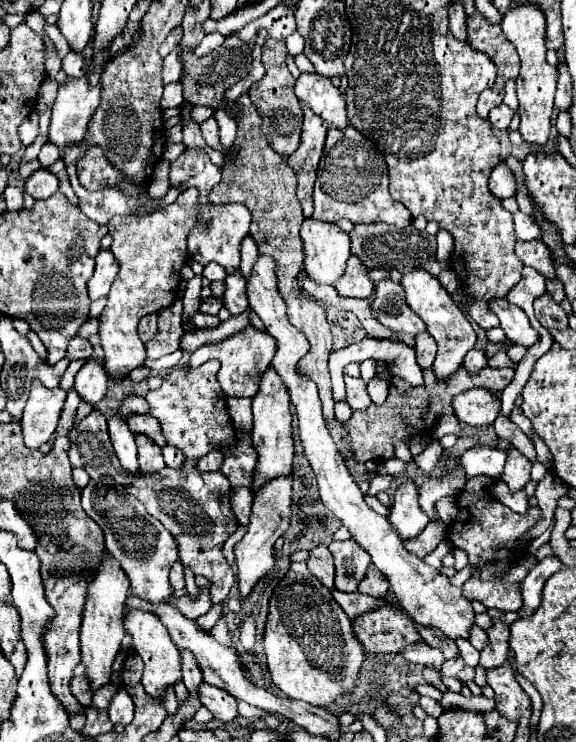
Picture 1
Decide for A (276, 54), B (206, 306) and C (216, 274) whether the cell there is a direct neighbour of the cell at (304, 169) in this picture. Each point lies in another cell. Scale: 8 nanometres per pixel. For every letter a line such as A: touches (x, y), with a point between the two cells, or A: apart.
A: touches (300, 131)
B: apart
C: apart

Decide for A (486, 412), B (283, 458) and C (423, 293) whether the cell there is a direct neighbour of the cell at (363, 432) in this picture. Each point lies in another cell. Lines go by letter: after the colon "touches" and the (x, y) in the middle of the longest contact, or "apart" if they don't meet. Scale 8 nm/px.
A: touches (467, 390)
B: apart
C: touches (447, 377)

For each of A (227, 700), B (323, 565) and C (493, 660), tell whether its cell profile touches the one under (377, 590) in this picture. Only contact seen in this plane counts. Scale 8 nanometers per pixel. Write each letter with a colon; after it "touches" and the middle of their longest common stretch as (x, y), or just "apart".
A: apart
B: apart
C: apart

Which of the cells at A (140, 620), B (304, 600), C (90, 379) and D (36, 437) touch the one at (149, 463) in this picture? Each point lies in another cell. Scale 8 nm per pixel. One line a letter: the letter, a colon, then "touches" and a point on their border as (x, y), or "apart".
A: apart
B: apart
C: apart
D: apart

